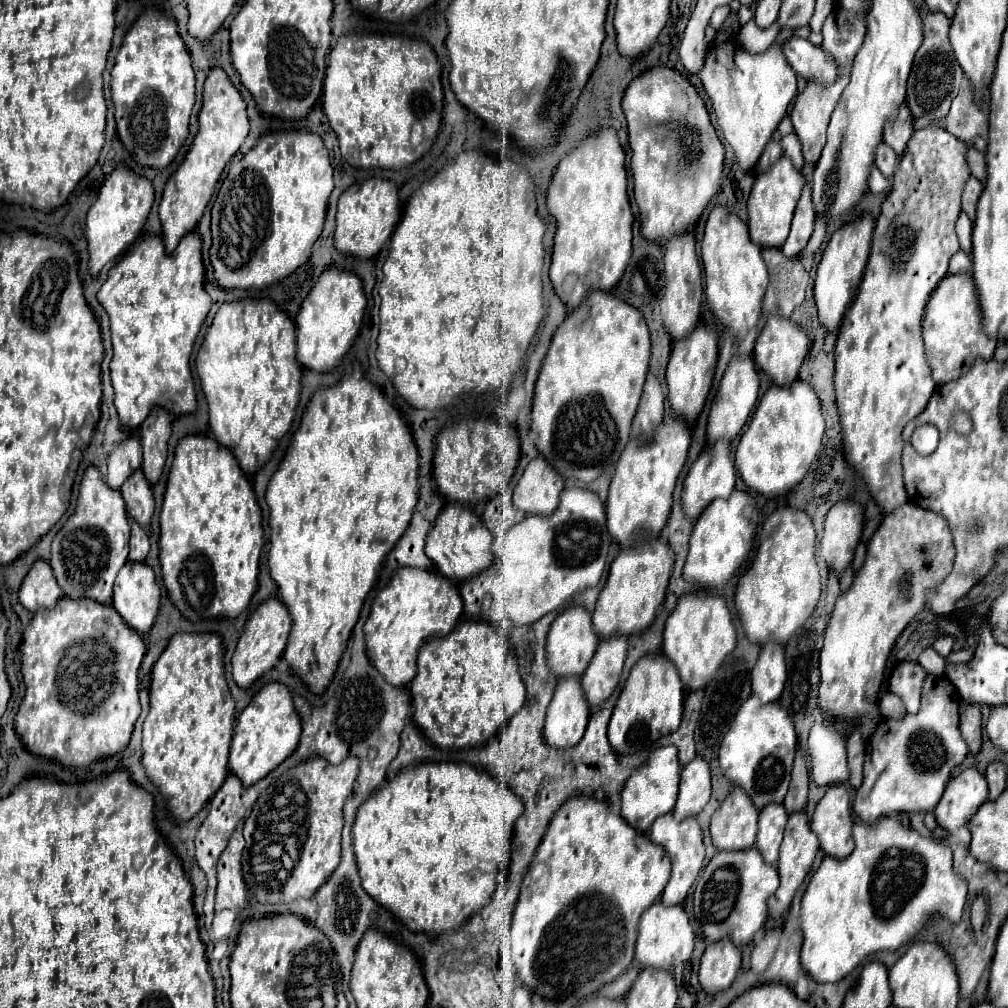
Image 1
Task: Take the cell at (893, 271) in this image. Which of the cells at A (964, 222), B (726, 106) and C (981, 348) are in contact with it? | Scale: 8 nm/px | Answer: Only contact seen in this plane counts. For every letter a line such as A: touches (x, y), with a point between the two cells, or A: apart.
A: touches (955, 231)
B: apart
C: touches (922, 331)

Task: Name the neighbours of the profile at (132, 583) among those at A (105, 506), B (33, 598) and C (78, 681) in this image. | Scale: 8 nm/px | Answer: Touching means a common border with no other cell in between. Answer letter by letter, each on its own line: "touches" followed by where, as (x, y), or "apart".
A: touches (114, 581)
B: apart
C: touches (124, 621)

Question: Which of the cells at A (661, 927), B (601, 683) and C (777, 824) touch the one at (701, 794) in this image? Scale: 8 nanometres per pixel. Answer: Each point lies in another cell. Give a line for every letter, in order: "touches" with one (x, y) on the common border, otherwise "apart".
A: apart
B: apart
C: apart

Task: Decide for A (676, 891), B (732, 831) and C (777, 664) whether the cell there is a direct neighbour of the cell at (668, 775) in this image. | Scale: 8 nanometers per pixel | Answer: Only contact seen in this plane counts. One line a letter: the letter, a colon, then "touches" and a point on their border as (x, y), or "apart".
A: touches (656, 817)
B: apart
C: apart

